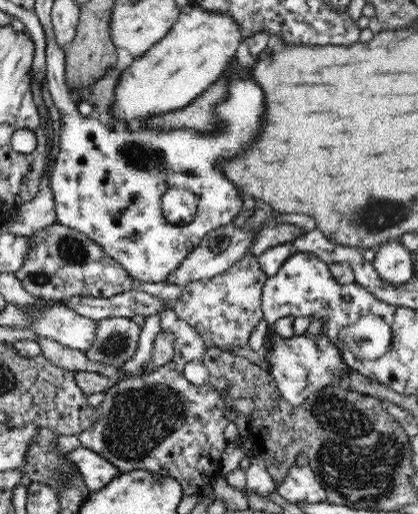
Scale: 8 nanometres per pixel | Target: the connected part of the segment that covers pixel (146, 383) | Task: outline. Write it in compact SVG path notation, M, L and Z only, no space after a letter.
M164 306L157 314L160 317L162 333L170 333L174 336L174 356L164 366L141 375L134 375L118 381L106 390L102 406L110 406L109 418L94 421L93 429L86 429L77 437L81 446L93 450L111 462L122 473L132 470L147 470L154 474L173 476L182 487L183 496L192 494L203 495L204 488L210 486L212 478L220 473L220 456L224 455L224 449L228 441L224 437L224 428L229 423L226 419L226 405L219 394L218 389L206 382L196 386L184 377L184 365L192 360L202 358L207 348L198 332L179 319L171 306Z

